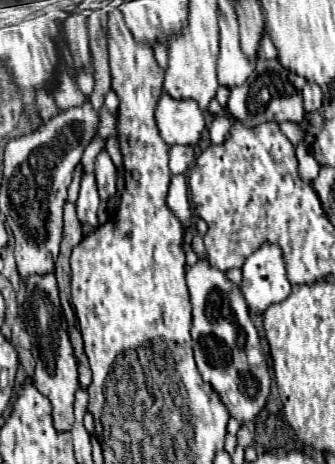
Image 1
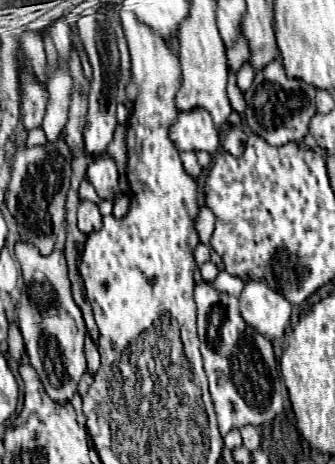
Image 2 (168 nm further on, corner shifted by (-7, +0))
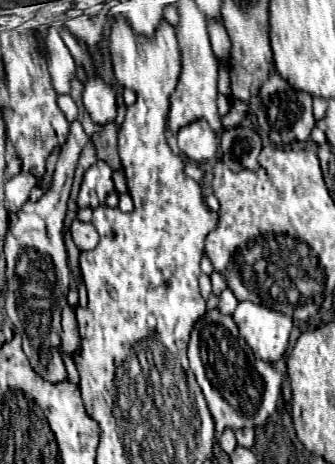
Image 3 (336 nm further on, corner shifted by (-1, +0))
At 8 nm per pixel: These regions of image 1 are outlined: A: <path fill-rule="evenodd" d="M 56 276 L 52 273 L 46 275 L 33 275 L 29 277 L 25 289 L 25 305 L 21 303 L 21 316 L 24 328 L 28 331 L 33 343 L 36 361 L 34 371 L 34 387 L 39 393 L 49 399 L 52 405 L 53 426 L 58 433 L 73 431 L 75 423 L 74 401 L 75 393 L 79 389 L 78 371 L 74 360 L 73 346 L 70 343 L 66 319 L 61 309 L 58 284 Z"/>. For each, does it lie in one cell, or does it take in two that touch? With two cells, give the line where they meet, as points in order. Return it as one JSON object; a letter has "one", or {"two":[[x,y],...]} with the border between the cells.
{"A":"one"}

